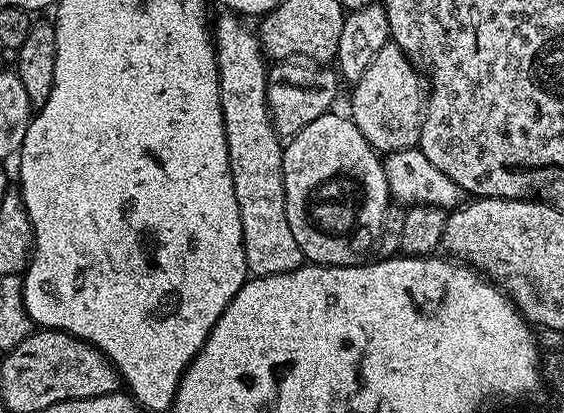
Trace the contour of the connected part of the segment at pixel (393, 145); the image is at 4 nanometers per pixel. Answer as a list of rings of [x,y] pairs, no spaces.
[[[388,40],[365,68],[359,82],[354,83],[355,92],[349,97],[352,106],[351,121],[365,136],[365,140],[380,155],[396,154],[398,150],[414,150],[419,145],[421,128],[423,127],[423,112],[425,109],[425,82],[419,79],[415,66],[406,50],[402,50],[393,40]]]

